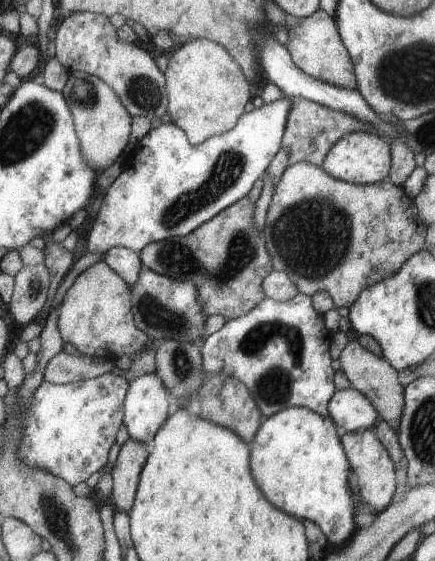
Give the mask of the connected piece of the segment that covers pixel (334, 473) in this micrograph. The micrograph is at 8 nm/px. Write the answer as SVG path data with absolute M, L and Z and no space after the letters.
M305 406L284 409L264 419L254 440L249 444L251 473L259 489L262 489L273 505L279 505L279 509L291 513L293 517L299 517L299 520L314 521L333 545L345 543L355 533L355 521L353 521L355 503L347 479L350 460L345 457L345 446L341 445L335 423L329 415L323 416Z

